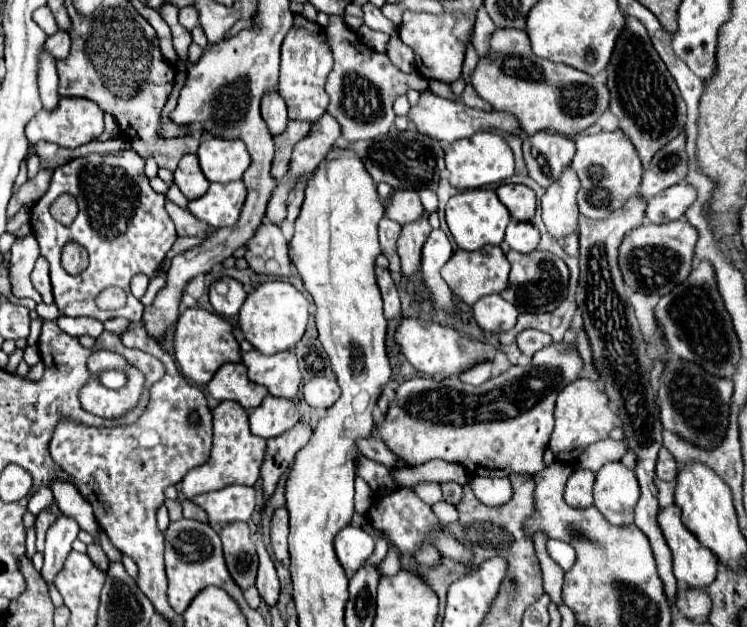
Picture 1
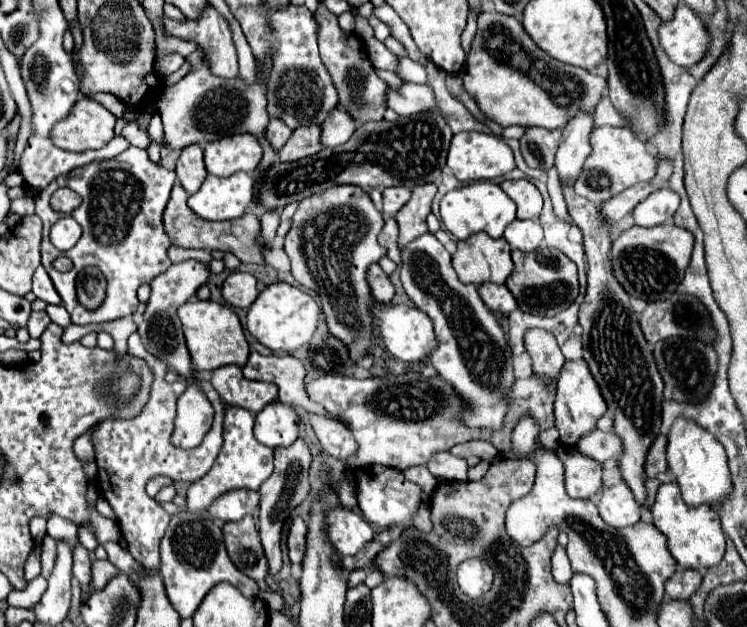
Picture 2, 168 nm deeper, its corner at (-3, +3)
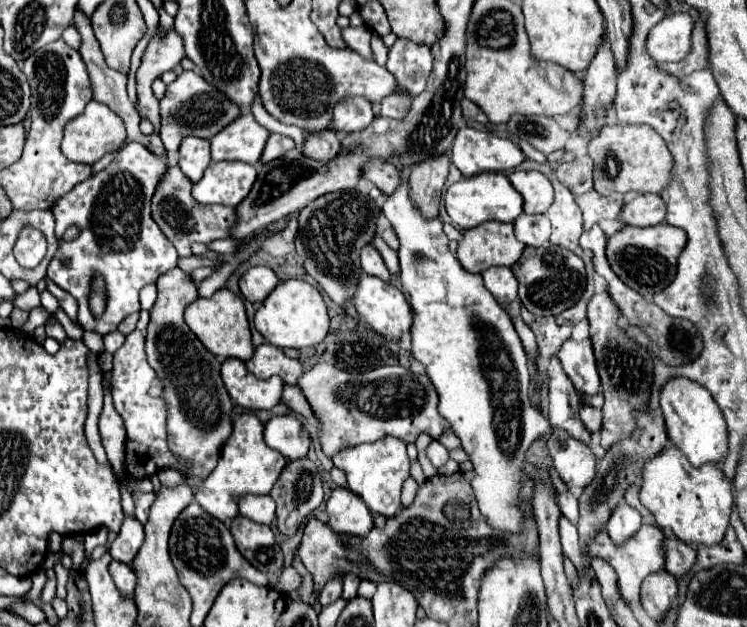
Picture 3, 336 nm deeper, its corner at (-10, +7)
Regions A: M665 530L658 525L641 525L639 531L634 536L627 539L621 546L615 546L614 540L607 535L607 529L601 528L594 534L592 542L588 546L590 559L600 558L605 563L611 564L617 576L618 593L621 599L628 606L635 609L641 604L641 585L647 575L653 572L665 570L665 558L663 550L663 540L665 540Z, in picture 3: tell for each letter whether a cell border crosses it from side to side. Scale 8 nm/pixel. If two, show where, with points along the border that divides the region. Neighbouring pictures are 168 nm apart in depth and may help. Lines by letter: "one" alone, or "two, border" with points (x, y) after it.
A: one

